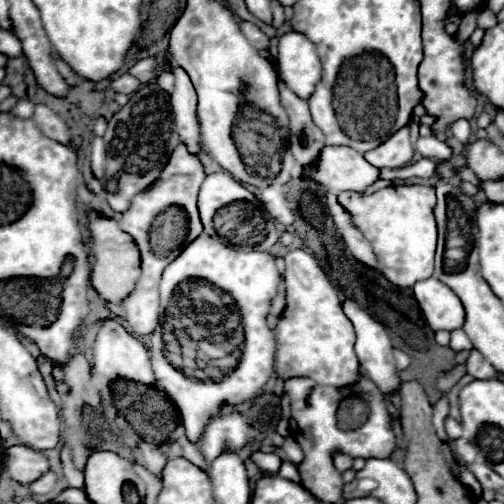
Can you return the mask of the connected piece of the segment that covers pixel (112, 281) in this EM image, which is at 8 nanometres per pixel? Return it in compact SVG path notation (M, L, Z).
M97 213L89 215L89 231L91 231L91 237L93 237L91 253L95 257L93 273L91 273L91 285L95 287L95 291L99 293L99 297L103 301L119 303L133 293L133 289L139 281L139 275L141 275L139 249L137 249L135 241L131 239L131 235L121 231L117 221L107 219L107 217L99 217Z

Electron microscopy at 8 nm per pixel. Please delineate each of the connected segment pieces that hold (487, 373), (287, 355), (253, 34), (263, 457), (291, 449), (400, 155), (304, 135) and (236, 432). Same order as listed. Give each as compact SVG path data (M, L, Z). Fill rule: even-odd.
M477 349L471 351L471 355L469 355L469 359L467 359L465 365L467 365L467 373L473 375L475 379L493 379L497 375L497 371L493 369L493 365L489 365Z
M303 249L289 251L285 255L285 265L287 307L275 327L277 375L283 379L305 375L317 379L321 385L333 387L347 387L349 383L355 383L359 375L359 361L353 351L355 331L341 311L337 289L329 283L329 277L317 265L315 257Z
M243 21L243 23L241 23L241 31L245 33L245 37L247 37L253 45L267 45L267 49L269 49L269 37L267 37L257 25Z
M255 451L255 453L251 453L251 461L265 473L277 473L281 467L281 457L277 453Z
M293 437L285 439L285 443L281 447L281 455L283 455L283 459L291 461L293 465L299 465L303 461L303 451L301 451L301 447L297 445L297 441Z
M401 127L397 133L393 133L385 143L375 147L373 151L363 153L365 161L369 161L373 167L389 167L399 169L405 167L413 159L413 147L409 143L409 127Z
M281 81L281 103L291 119L289 141L291 141L293 157L297 159L299 165L315 163L321 147L325 145L325 137L321 129L313 123L307 101L297 99L297 95L293 95L293 91L289 91L289 87L285 87Z
M231 413L225 417L215 417L207 423L201 441L197 443L205 461L211 463L221 451L241 449L249 441L249 425L245 417Z

